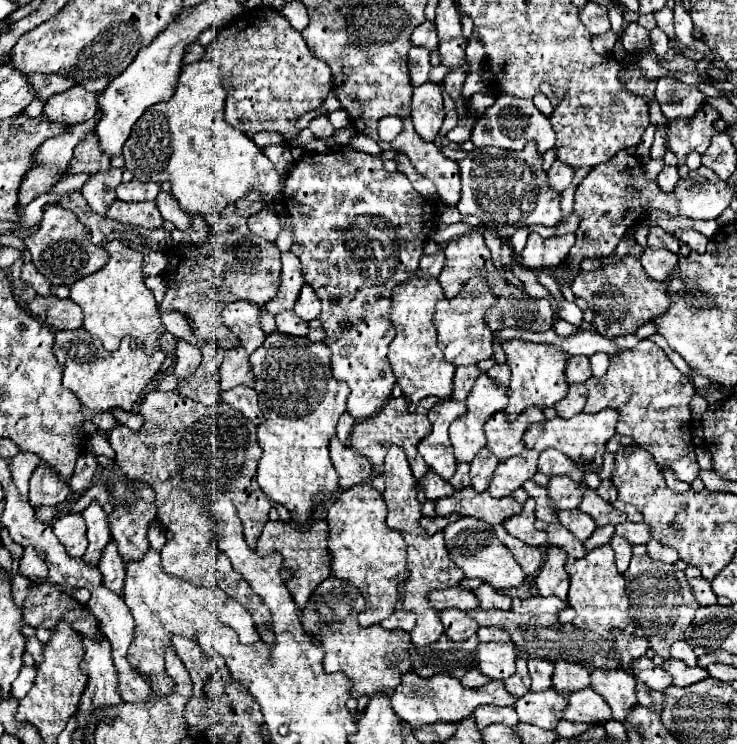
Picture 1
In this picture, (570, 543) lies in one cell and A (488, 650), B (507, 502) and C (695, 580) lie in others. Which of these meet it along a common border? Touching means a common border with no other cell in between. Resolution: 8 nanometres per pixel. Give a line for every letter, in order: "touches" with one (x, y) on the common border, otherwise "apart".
A: apart
B: apart
C: apart

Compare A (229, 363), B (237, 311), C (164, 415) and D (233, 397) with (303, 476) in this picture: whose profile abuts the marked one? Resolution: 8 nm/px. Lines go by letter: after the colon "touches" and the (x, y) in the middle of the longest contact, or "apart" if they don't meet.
A: touches (251, 370)
B: touches (259, 346)
C: touches (259, 484)
D: touches (259, 406)

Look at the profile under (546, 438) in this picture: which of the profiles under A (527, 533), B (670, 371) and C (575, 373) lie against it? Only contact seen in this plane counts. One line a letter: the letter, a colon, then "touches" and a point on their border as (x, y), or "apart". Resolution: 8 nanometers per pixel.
A: apart
B: touches (602, 409)
C: apart

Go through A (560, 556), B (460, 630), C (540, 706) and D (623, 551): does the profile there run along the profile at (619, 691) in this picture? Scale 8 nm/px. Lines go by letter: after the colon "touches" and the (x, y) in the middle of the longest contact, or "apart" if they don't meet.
A: apart
B: apart
C: apart
D: apart

